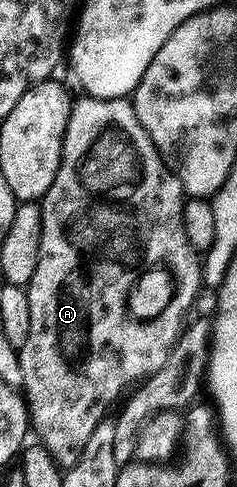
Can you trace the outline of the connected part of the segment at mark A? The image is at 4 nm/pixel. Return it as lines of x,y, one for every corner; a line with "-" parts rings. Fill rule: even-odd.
82,96
70,108
66,131
62,137
62,155
58,161
58,171
48,188
48,192
40,200
42,207
42,235
40,236
40,252
36,260
36,272
32,272
32,280
25,287
28,296
28,309
32,312
32,328
28,332
28,340
18,350
17,377
22,377
21,393
25,398
28,411
28,422
38,433
37,441
46,447
46,451
56,459
59,466
69,468
80,456
92,432
101,425
107,417
106,409
110,402
117,403
123,397
124,386
133,387
156,373
166,363
172,349
172,336
183,329
187,321
186,313
195,309
198,291
203,289
202,262
199,251
188,244
188,232
184,232
184,204
186,198
180,180
167,166
157,148
152,144
148,132
140,124
134,111
133,101
126,98
93,98
-
160,276
164,280
174,281
174,295
170,298
170,310
174,314
162,314
151,322
133,322
129,318
132,313
132,300
146,300
146,278

